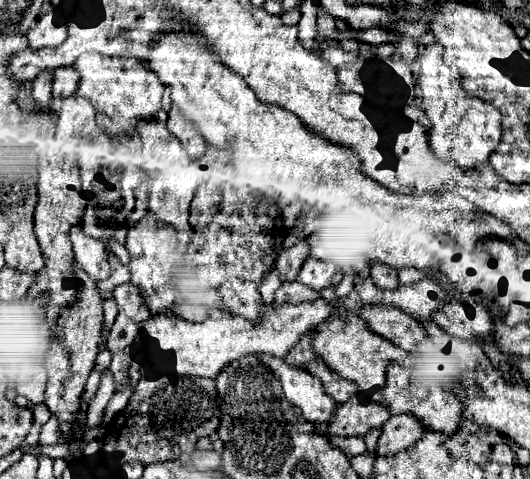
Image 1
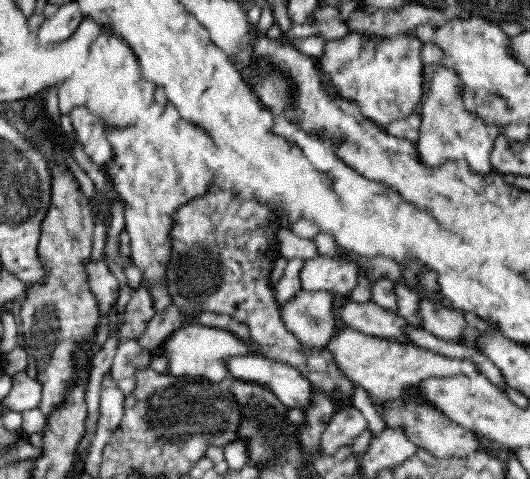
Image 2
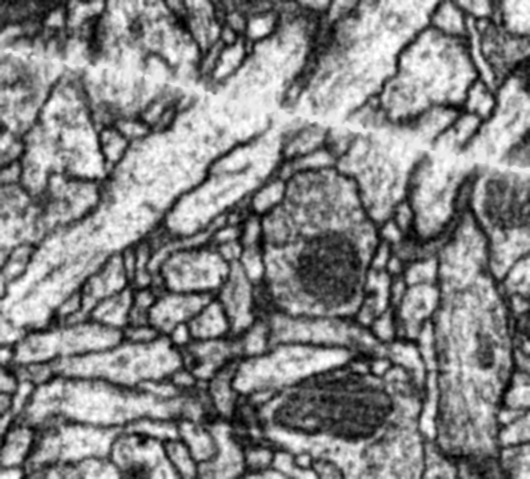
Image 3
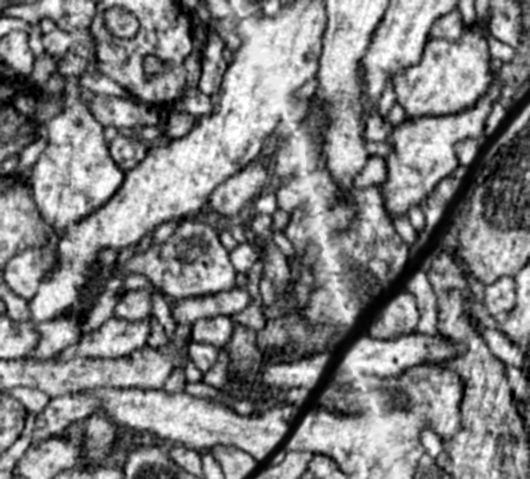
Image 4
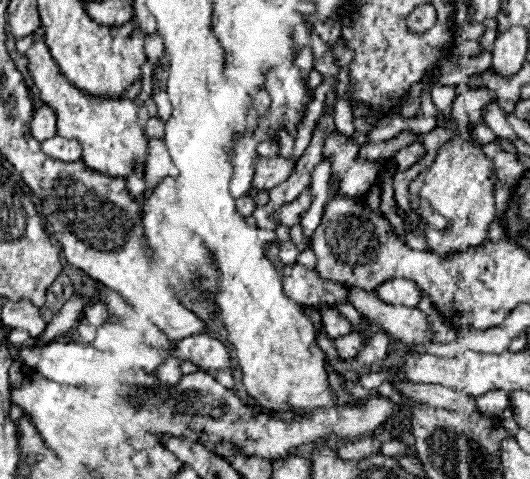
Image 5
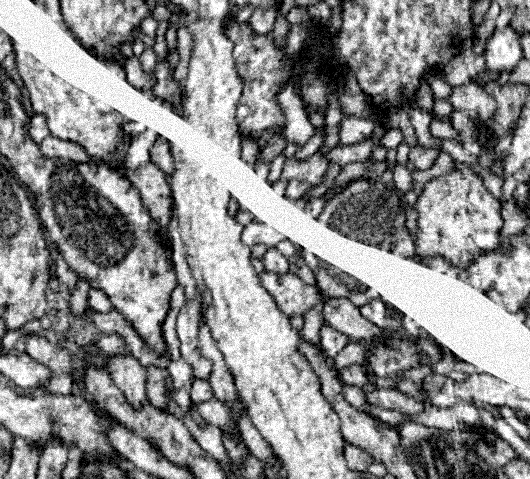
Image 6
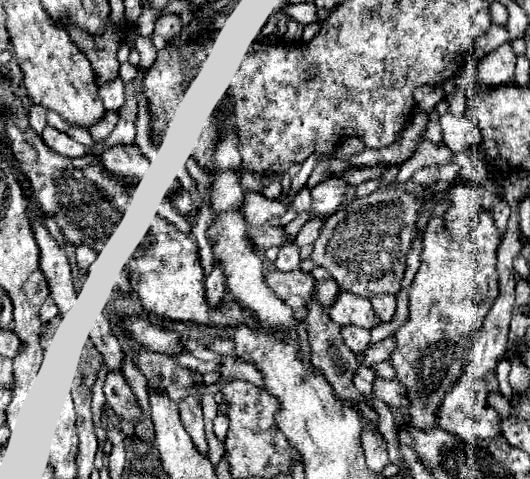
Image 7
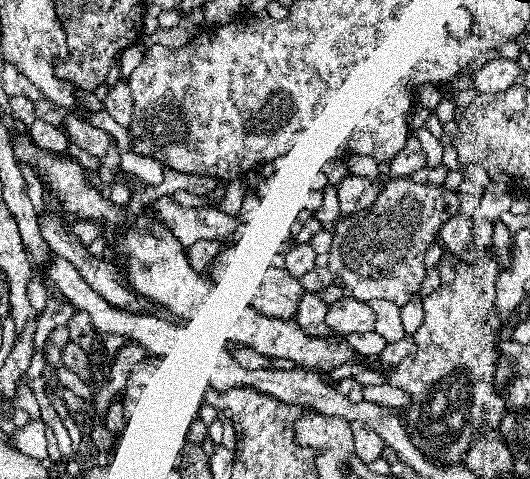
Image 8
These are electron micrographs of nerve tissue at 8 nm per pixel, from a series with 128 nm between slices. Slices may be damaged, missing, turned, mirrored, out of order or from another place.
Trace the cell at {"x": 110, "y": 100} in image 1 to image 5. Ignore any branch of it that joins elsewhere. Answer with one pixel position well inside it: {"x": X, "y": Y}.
{"x": 103, "y": 62}

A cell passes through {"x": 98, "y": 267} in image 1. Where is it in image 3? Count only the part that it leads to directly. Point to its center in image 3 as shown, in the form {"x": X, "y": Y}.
{"x": 421, "y": 299}

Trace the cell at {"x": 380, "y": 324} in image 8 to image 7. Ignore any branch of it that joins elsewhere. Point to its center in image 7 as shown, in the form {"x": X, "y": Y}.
{"x": 385, "y": 307}

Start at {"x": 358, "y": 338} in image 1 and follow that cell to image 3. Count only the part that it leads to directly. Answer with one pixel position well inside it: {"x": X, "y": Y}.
{"x": 124, "y": 366}

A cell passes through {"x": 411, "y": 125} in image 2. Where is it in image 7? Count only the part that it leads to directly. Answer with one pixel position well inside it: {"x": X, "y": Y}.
{"x": 436, "y": 173}

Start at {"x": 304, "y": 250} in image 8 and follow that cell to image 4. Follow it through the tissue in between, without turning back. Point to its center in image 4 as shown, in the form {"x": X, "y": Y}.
{"x": 242, "y": 258}

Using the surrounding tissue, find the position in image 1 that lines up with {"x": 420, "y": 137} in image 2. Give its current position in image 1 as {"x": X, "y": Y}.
{"x": 421, "y": 137}

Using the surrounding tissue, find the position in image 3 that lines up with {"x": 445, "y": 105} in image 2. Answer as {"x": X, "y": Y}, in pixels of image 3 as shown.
{"x": 69, "y": 107}

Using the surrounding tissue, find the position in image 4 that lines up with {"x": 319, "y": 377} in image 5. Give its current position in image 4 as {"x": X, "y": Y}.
{"x": 222, "y": 386}

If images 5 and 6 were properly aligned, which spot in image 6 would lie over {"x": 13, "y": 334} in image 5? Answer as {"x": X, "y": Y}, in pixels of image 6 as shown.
{"x": 4, "y": 346}

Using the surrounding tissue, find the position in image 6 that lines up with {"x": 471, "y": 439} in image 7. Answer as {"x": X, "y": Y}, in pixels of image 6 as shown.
{"x": 456, "y": 442}

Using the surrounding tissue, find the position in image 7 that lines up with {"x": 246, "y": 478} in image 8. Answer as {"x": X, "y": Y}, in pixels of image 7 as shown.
{"x": 237, "y": 471}

